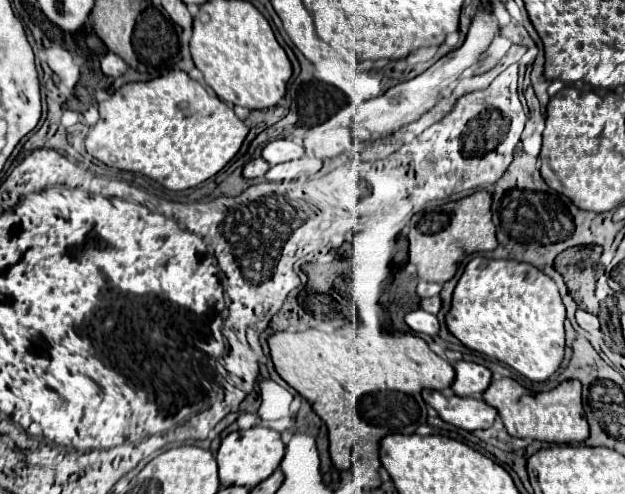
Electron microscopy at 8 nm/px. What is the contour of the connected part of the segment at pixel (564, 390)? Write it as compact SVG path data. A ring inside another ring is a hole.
M503 377L499 381L493 381L487 391L483 393L483 399L497 409L499 417L503 419L509 435L521 437L521 439L539 439L547 443L583 443L589 437L589 425L583 415L581 405L581 383L579 381L563 381L555 389L547 393L531 393L523 385L519 385L515 379Z

